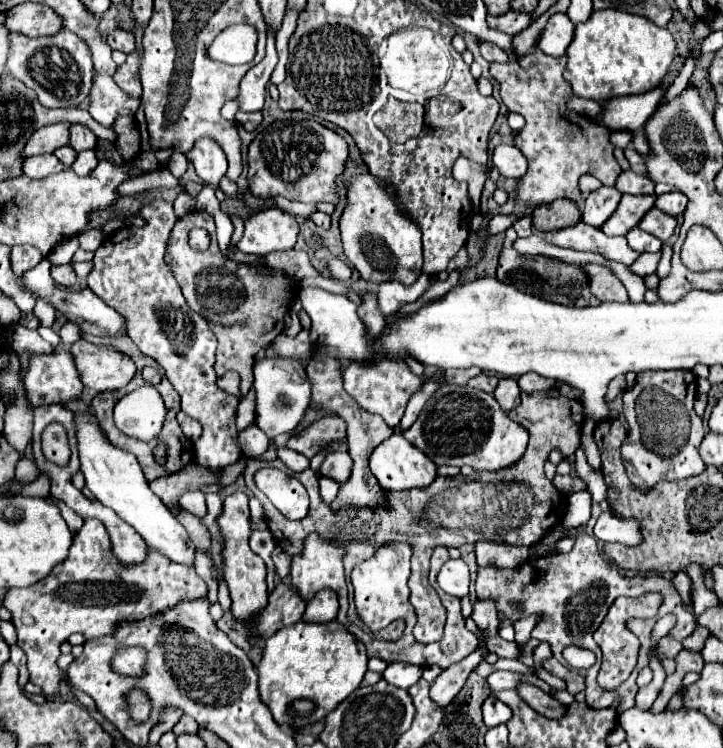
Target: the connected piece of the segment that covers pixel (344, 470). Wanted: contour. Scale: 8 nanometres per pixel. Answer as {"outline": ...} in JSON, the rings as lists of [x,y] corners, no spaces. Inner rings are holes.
{"outline":[[[336,451],[336,453],[326,455],[318,471],[319,476],[326,475],[340,483],[346,483],[350,473],[352,473],[352,457],[348,455],[348,451]]]}

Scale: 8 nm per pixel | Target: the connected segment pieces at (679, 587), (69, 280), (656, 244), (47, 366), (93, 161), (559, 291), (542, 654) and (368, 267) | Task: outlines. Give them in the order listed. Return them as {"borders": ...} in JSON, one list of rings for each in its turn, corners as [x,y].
{"borders":[[[[680,571],[672,577],[672,583],[676,585],[676,591],[680,593],[684,605],[688,607],[688,611],[692,611],[692,579],[688,577],[688,573]]],[[[54,265],[52,267],[52,277],[62,287],[74,287],[76,281],[78,281],[72,265]]],[[[634,227],[634,229],[626,235],[626,239],[628,239],[628,245],[630,245],[634,251],[638,251],[638,253],[656,253],[656,251],[662,249],[662,241],[660,241],[658,237],[648,235],[648,233],[642,231],[640,227]]],[[[58,345],[52,355],[38,355],[30,359],[24,387],[28,389],[32,409],[44,403],[76,401],[84,389],[72,353],[64,345]]],[[[84,151],[84,153],[78,153],[72,169],[76,175],[88,175],[92,173],[92,169],[96,169],[96,165],[98,165],[96,151]]],[[[510,227],[506,229],[506,241],[504,249],[500,253],[500,263],[498,263],[498,279],[504,281],[506,285],[516,285],[522,293],[528,293],[532,297],[540,297],[546,301],[556,301],[560,305],[570,305],[570,307],[586,307],[586,305],[596,305],[596,297],[588,289],[588,275],[580,265],[568,265],[562,261],[556,261],[552,257],[532,257],[532,255],[520,255],[512,243],[516,239],[516,231]]],[[[540,641],[540,645],[532,651],[532,659],[534,659],[536,669],[542,669],[542,663],[546,659],[550,659],[550,657],[552,657],[552,649],[550,649],[550,645],[546,641]]],[[[368,173],[358,175],[348,183],[348,203],[340,219],[344,253],[364,281],[376,285],[384,281],[400,281],[402,285],[412,285],[418,281],[422,267],[420,229],[398,211],[392,197],[394,195],[390,195],[388,189],[384,189],[384,185]]]]}

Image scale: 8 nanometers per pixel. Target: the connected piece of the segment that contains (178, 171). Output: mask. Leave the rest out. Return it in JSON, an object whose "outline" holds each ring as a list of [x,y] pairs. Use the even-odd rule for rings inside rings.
{"outline":[[[174,153],[172,157],[170,157],[170,161],[168,161],[168,171],[174,175],[174,177],[182,177],[184,173],[186,173],[186,169],[188,169],[188,159],[182,155],[182,153]]]}

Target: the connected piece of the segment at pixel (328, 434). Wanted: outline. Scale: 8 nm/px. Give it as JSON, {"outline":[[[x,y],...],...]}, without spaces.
{"outline":[[[328,415],[304,427],[296,435],[292,435],[288,439],[288,449],[304,453],[306,457],[312,457],[328,441],[344,439],[344,437],[346,437],[346,423],[342,421],[342,417]]]}

